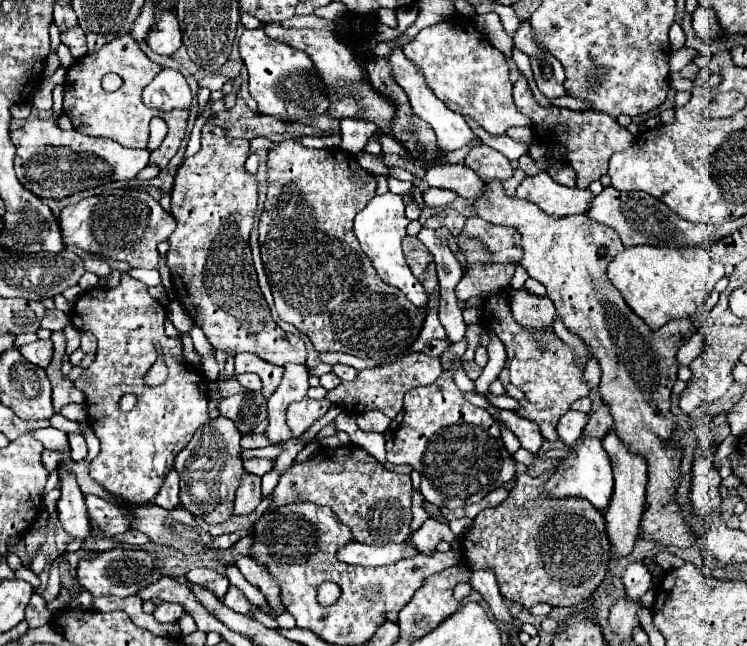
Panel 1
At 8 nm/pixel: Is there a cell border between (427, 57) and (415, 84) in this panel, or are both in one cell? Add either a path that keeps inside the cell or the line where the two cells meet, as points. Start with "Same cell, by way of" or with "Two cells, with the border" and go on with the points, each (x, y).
Two cells, with the border (402, 48), (403, 53), (413, 63), (420, 66), (424, 73), (425, 81), (433, 90), (433, 93), (451, 111), (465, 118)

